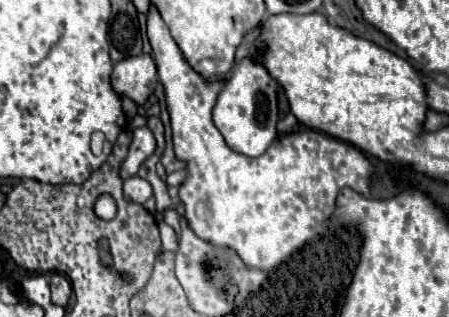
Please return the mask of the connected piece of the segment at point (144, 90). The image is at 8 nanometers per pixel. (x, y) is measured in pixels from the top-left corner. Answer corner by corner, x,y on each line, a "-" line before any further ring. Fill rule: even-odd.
133,56
121,60
113,68
111,86
117,96
127,96
135,104
143,104
157,86
157,68
151,56

